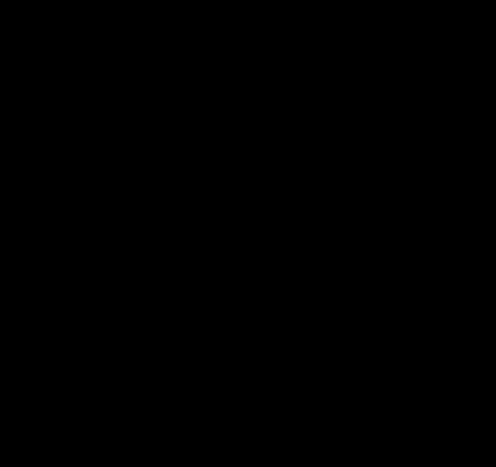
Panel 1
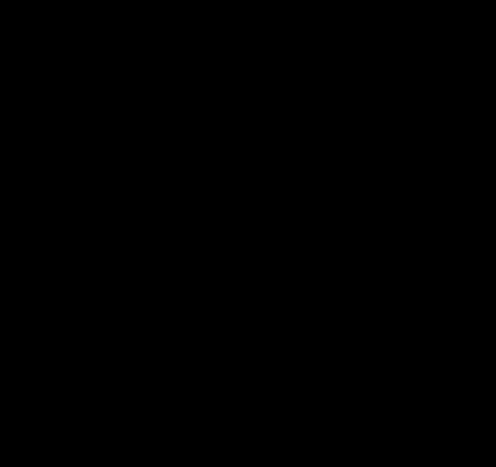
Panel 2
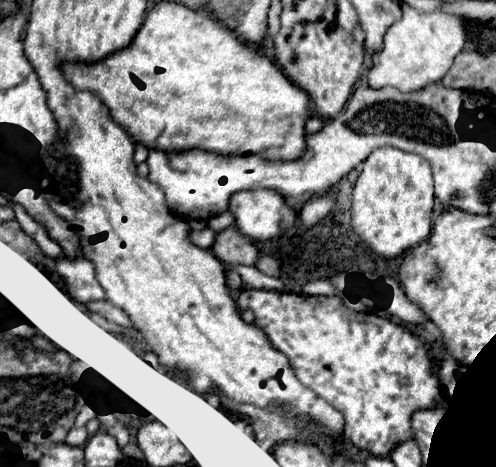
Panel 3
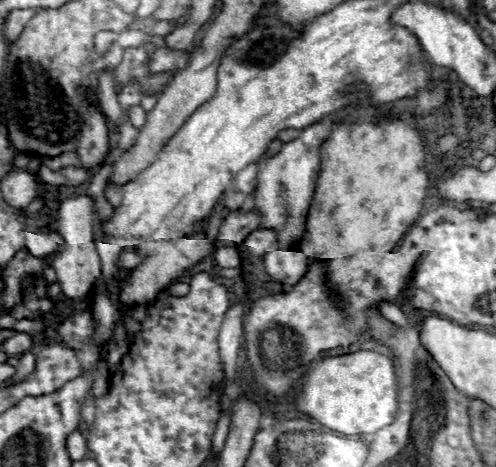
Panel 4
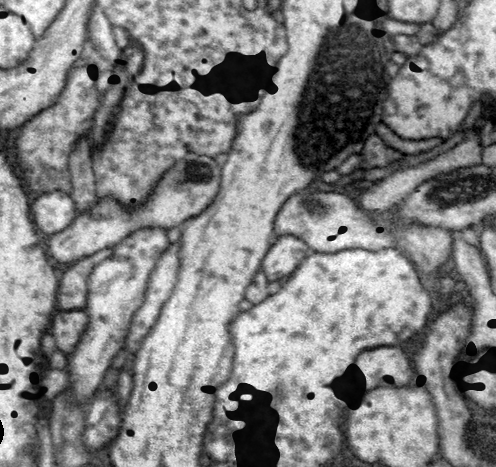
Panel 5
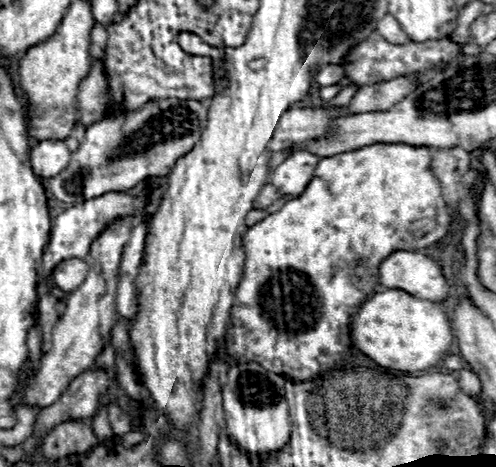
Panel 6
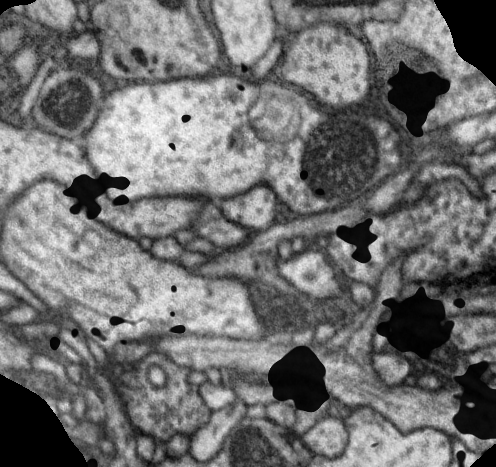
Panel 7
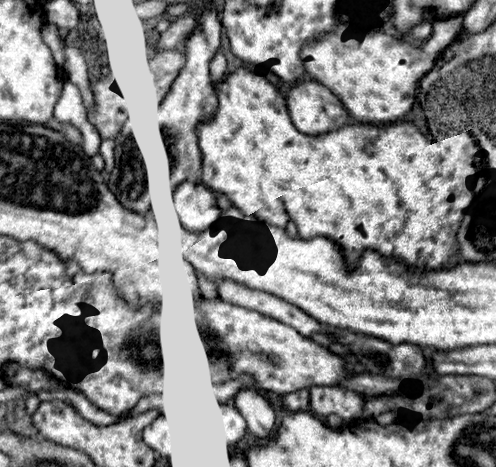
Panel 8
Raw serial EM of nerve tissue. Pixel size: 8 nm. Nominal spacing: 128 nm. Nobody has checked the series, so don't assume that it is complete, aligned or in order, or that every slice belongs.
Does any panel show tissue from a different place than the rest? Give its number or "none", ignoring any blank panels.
none

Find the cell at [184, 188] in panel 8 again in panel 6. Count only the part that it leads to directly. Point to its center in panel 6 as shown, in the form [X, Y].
[291, 178]

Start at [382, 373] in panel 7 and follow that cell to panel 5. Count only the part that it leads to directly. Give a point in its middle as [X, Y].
[67, 327]

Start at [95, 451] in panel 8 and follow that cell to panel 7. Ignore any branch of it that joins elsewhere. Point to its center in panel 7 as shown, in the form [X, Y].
[257, 458]

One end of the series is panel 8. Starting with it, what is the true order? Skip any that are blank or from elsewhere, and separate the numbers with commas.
8, 5, 6, 7, 4, 3

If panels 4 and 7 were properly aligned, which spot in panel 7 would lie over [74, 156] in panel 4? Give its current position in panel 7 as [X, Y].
[268, 409]

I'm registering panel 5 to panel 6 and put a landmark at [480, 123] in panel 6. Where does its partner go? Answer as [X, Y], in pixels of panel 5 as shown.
[473, 224]

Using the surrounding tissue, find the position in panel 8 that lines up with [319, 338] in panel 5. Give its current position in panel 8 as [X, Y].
[290, 162]

